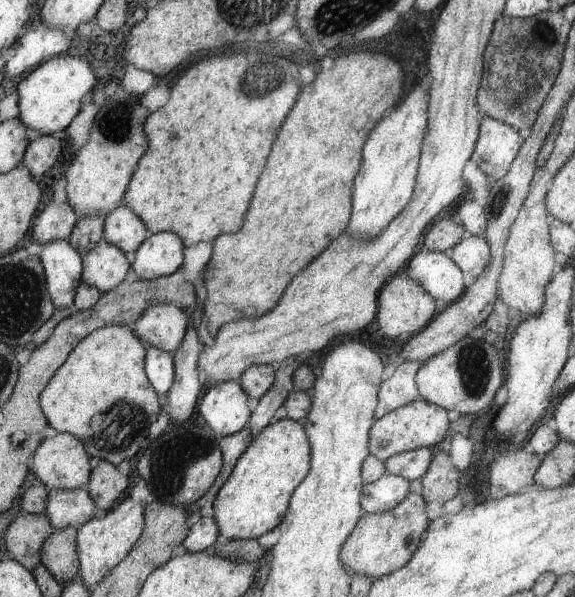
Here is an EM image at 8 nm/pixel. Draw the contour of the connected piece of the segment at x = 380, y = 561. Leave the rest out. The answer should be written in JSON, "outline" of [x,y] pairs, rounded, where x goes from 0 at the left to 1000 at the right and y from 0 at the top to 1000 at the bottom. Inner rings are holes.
{"outline":[[[713,824],[708,834],[673,859],[633,859],[610,898],[598,908],[593,945],[610,960],[657,970],[710,945],[734,911],[732,894],[743,891],[739,836]]]}

